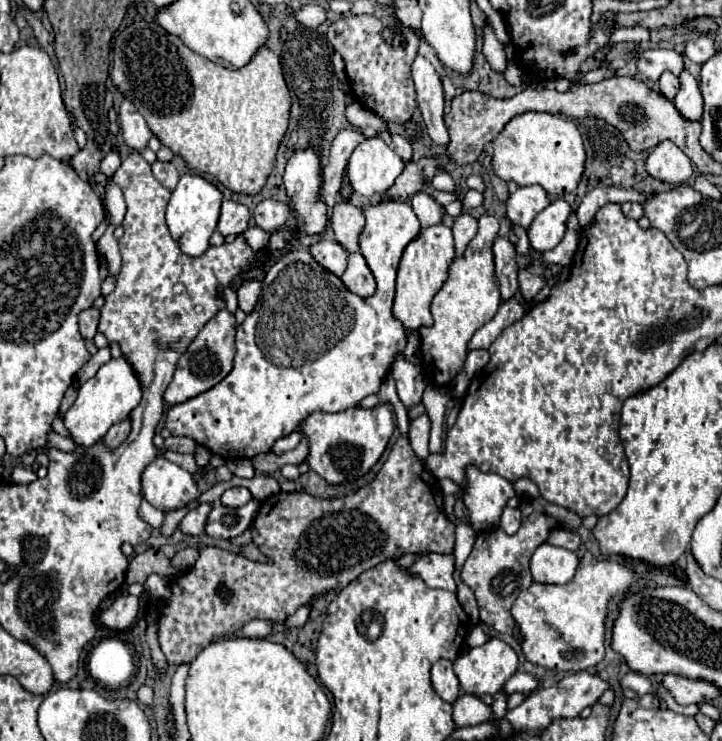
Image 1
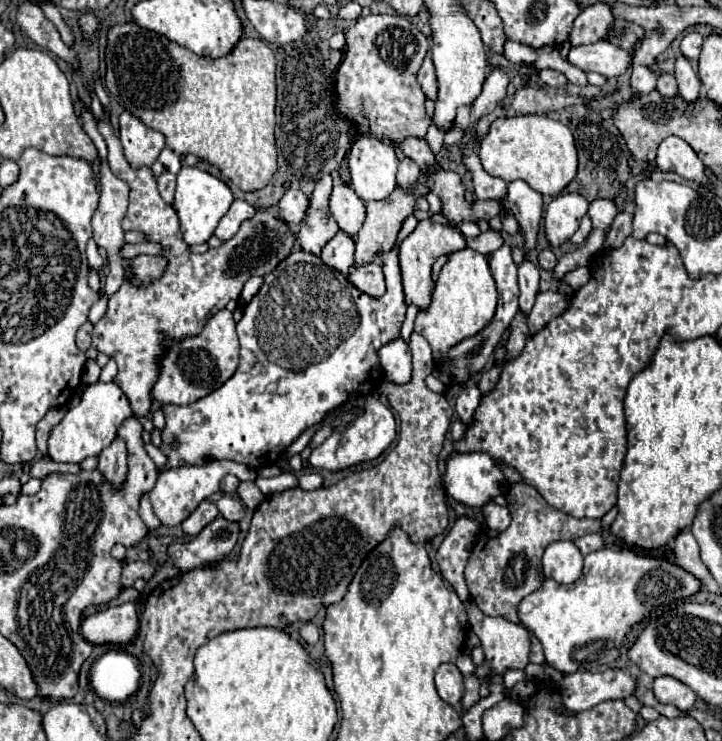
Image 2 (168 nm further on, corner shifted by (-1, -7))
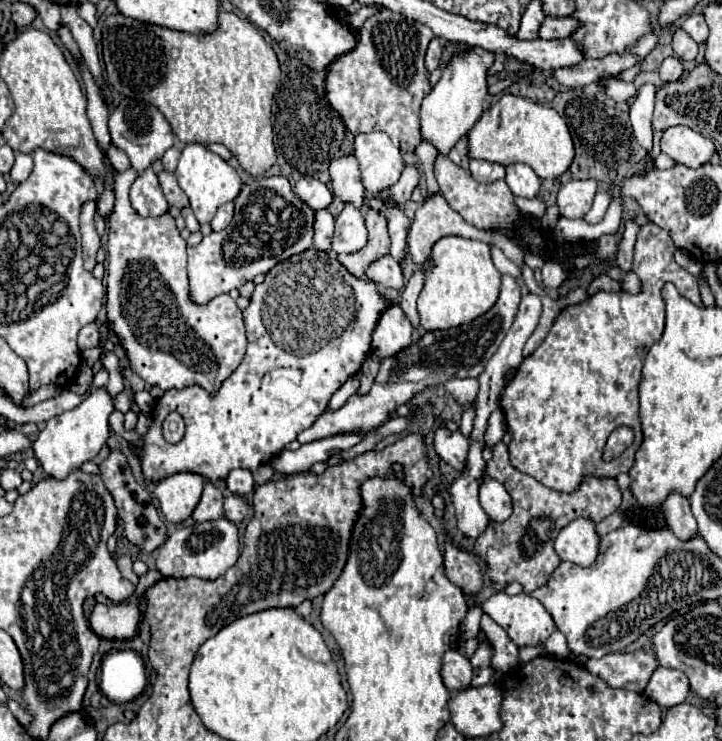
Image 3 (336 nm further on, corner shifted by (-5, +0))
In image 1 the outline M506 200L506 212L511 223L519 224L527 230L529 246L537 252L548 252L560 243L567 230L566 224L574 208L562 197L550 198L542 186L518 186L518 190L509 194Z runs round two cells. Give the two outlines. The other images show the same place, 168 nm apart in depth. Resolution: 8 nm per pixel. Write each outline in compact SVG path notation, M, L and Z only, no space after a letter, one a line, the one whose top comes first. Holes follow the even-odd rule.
M538 185L518 186L518 190L509 195L505 202L508 219L527 231L534 218L552 201L544 188Z
M562 197L552 198L551 204L529 225L527 237L530 248L542 253L552 250L564 238L568 219L574 213L574 208Z

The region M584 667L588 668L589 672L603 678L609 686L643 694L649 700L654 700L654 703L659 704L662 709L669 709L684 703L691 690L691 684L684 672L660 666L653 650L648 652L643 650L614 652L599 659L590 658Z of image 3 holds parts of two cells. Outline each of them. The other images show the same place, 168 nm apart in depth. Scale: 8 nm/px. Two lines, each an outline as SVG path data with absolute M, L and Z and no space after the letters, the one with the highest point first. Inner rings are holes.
M654 651L614 652L599 659L590 658L584 665L613 688L643 694L650 676L660 666Z
M659 666L650 676L643 695L662 709L669 709L684 703L690 690L691 684L683 671Z

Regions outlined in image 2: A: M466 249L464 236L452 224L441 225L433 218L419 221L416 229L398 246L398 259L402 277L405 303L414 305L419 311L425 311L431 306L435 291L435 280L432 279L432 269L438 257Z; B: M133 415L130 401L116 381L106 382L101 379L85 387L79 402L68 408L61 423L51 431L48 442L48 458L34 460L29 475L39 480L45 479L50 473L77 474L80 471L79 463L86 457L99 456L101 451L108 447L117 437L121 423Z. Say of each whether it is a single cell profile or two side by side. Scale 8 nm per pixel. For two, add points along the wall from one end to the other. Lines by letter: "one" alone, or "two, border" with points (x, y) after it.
A: one
B: two, border (48, 458), (50, 457), (58, 461), (76, 462), (78, 464)

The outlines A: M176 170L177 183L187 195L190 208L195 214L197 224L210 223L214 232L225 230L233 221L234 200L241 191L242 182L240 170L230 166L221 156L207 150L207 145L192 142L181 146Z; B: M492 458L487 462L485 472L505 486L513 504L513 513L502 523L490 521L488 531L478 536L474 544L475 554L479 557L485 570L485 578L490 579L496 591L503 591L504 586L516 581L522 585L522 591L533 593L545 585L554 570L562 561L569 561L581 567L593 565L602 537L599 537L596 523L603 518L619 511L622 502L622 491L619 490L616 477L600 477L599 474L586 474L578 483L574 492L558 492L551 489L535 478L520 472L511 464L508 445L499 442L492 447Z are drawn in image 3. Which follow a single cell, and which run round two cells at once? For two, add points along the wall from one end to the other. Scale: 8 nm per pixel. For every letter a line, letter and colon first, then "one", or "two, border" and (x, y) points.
A: two, border (233, 201), (224, 203), (213, 214), (210, 222)
B: two, border (595, 523), (590, 517), (578, 516), (558, 532), (553, 542), (553, 547), (561, 561)

